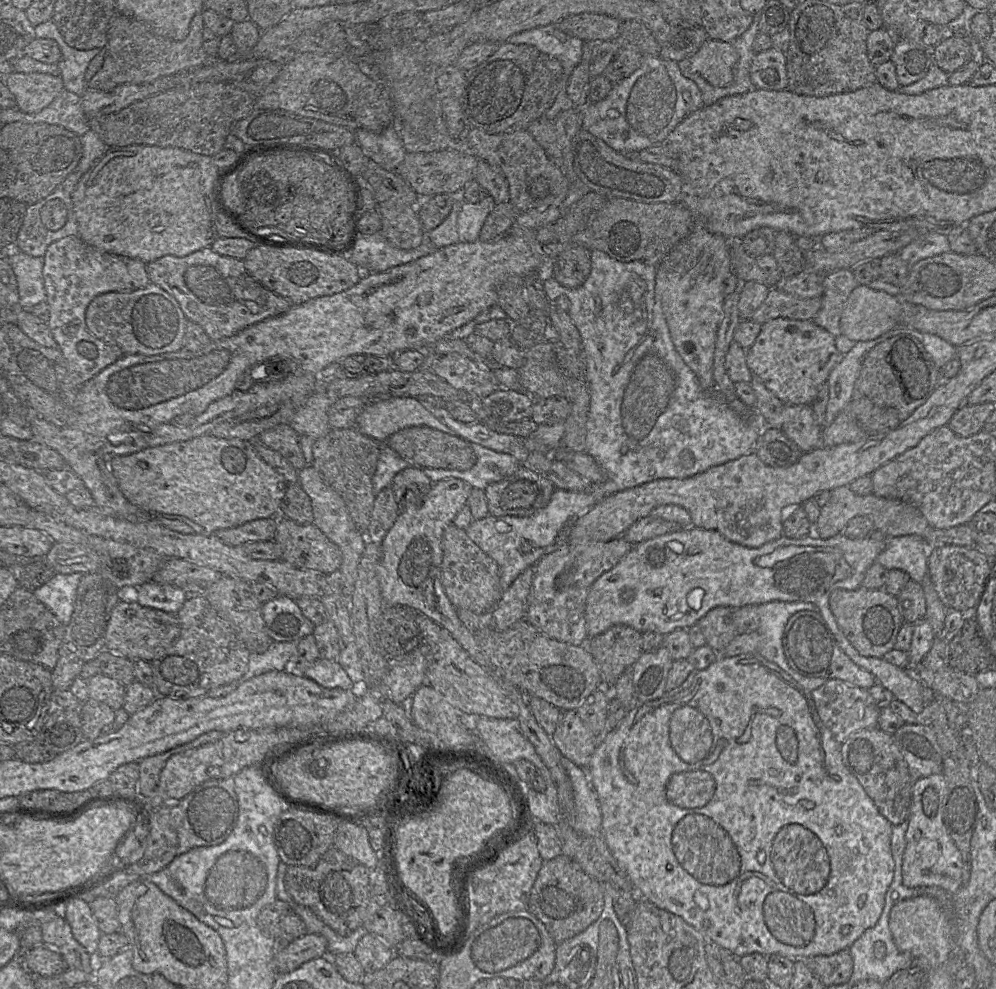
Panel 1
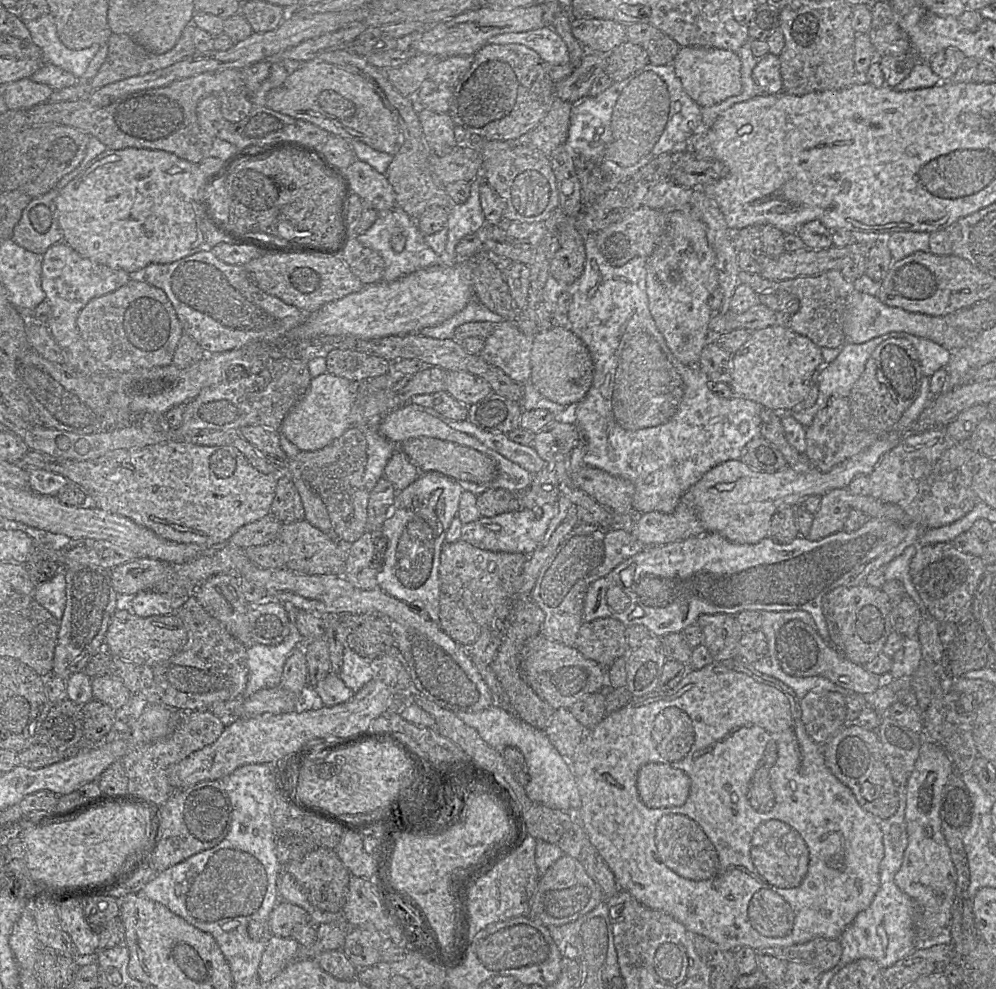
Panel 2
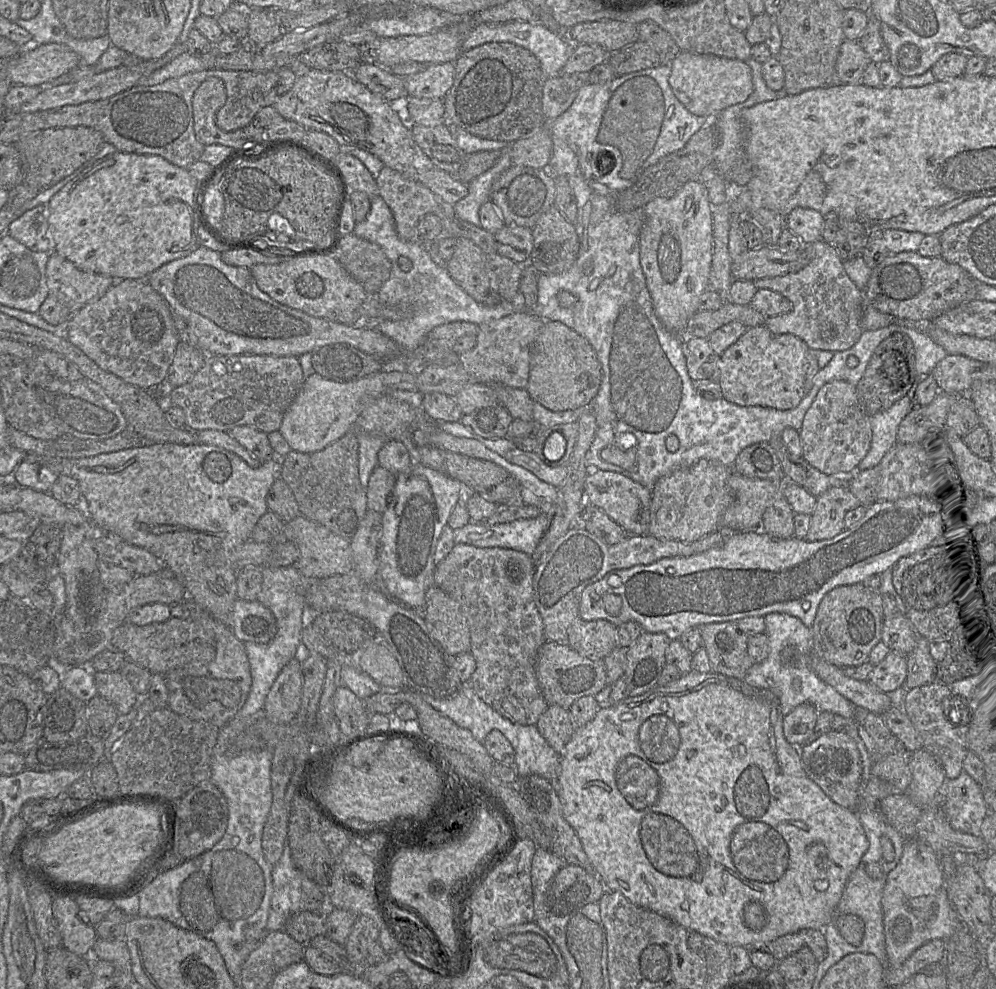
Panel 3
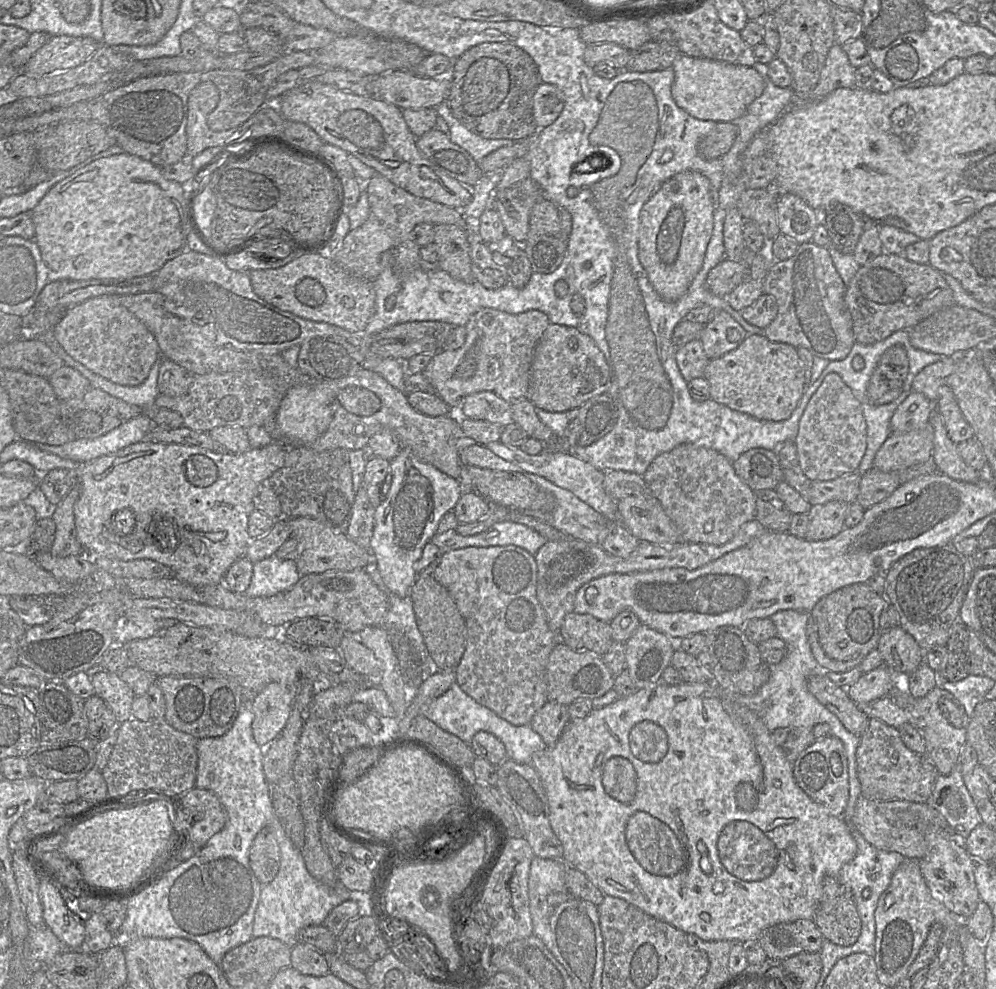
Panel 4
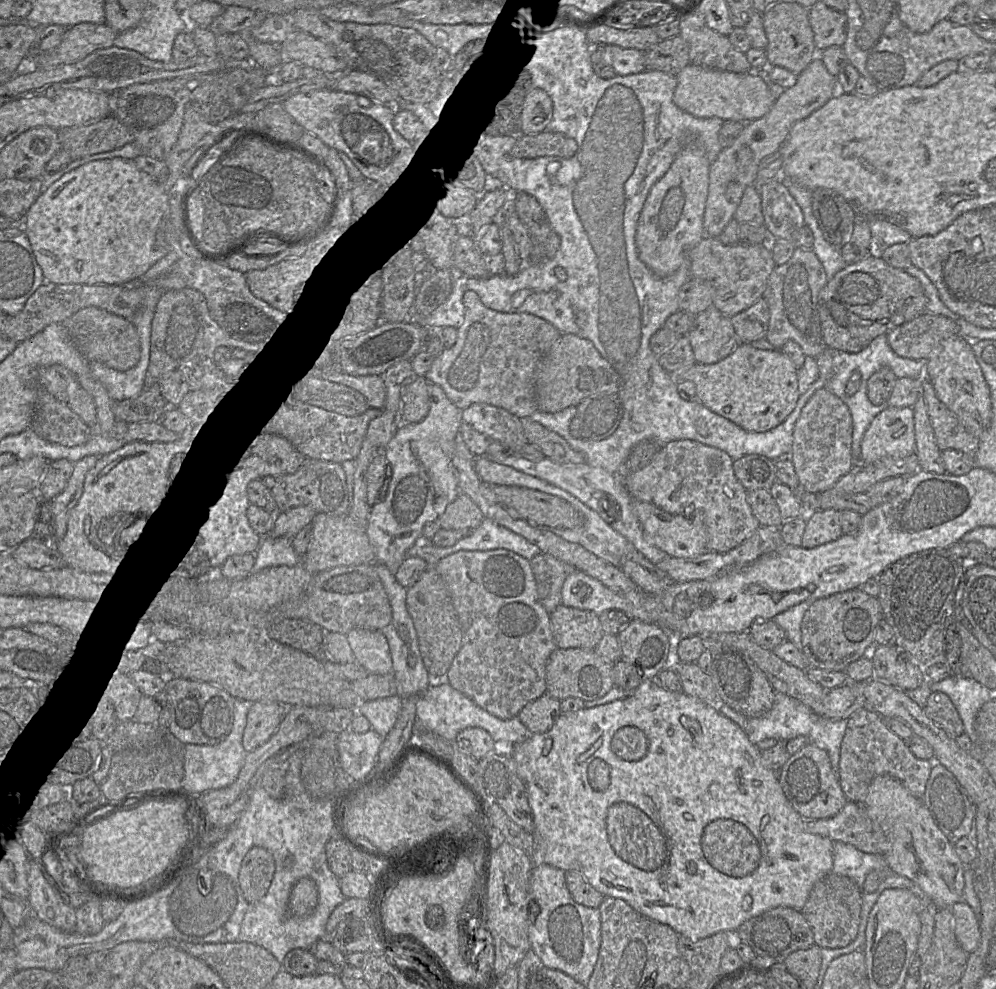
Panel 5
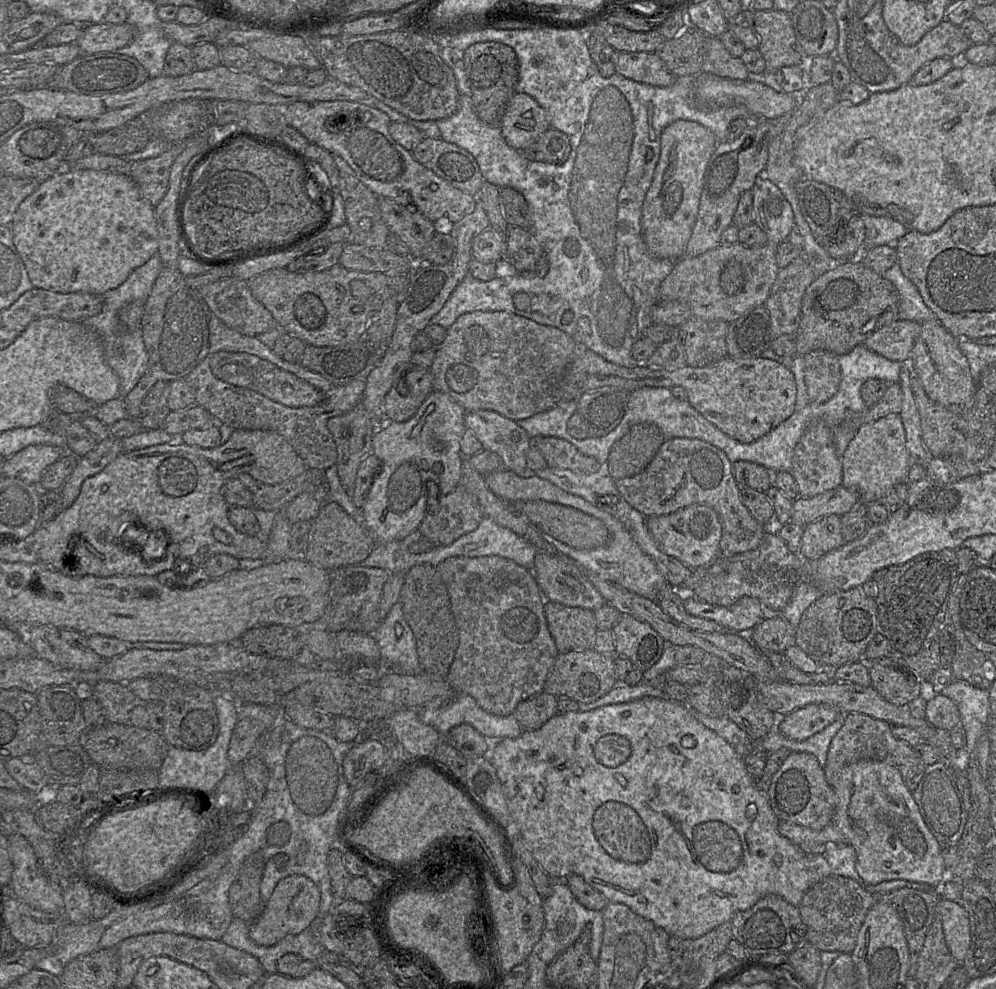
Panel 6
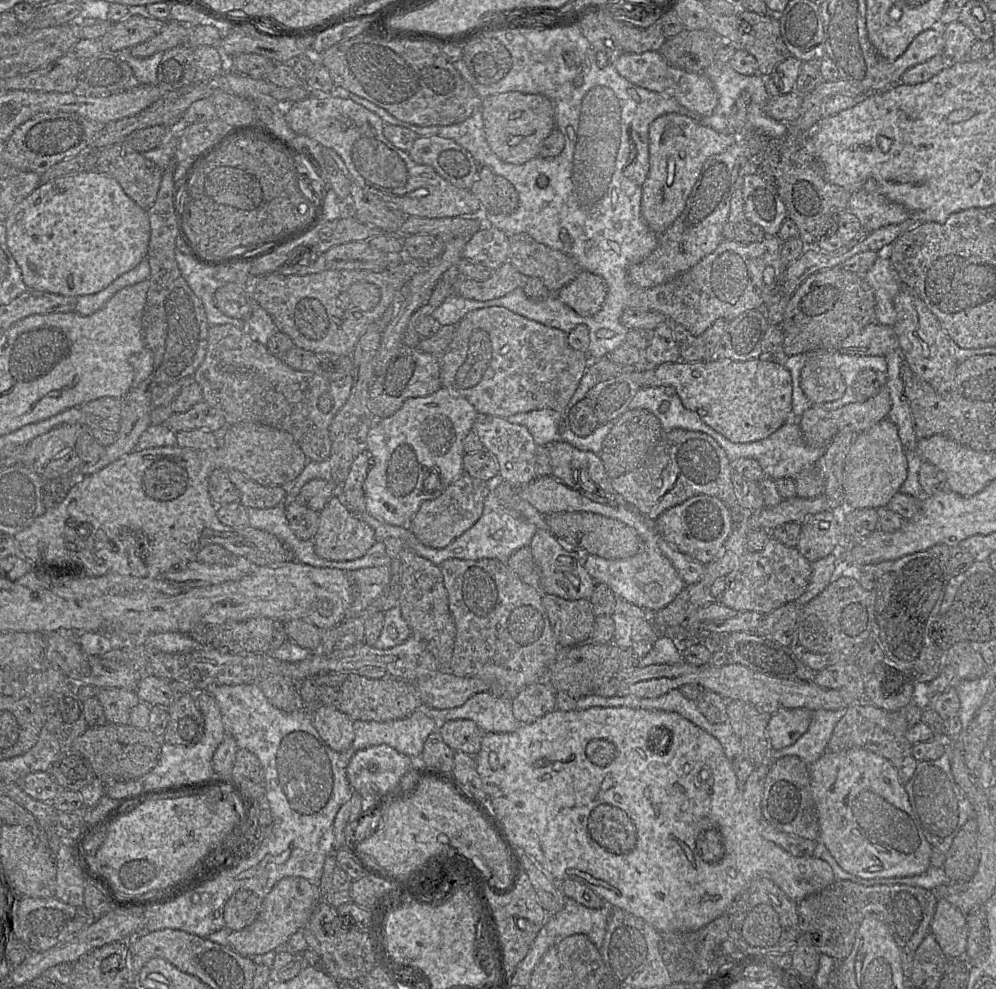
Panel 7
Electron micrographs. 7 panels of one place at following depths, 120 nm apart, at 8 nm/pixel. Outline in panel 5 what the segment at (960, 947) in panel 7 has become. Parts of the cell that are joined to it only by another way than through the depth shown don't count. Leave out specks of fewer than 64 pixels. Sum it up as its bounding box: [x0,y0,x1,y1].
[950,900,980,953]

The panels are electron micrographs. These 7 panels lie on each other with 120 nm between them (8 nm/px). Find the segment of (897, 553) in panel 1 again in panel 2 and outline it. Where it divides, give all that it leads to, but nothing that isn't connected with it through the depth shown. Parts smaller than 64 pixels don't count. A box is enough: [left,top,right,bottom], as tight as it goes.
[881,541,925,618]

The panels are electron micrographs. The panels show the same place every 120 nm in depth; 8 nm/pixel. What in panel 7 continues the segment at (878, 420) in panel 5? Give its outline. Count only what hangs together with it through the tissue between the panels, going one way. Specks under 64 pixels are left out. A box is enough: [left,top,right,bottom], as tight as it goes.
[842,418,906,508]

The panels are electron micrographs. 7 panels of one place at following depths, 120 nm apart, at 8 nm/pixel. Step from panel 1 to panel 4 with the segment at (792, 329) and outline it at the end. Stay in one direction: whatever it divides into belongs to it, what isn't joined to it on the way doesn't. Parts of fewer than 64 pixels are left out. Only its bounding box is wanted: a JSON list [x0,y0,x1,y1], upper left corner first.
[703,334,805,422]

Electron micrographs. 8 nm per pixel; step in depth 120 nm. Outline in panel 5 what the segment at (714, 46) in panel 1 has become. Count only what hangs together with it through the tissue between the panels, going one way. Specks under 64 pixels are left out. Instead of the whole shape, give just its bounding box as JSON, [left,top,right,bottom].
[673,63,776,122]

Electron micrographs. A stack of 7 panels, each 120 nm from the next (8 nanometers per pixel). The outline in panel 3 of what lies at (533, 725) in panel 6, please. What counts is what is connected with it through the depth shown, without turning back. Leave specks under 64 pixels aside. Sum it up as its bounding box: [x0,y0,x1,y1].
[536,705,576,757]

